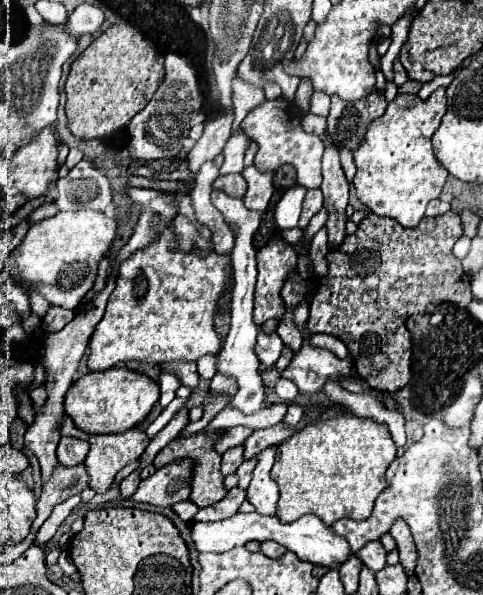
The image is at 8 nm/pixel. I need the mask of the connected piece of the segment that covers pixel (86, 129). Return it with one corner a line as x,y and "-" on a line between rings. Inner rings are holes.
129,23
111,25
71,65
65,83
71,133
81,139
101,139
123,129
149,103
163,77
163,55
155,43

